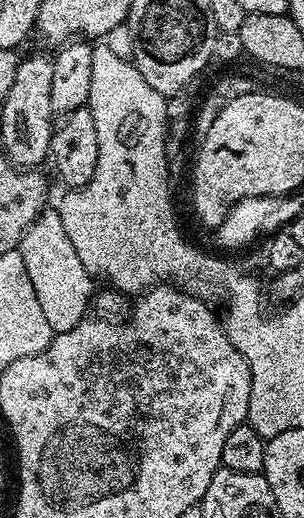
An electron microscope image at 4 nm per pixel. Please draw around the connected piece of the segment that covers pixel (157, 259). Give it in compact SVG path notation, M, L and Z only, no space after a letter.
M100 43L92 51L90 95L86 107L96 120L98 167L94 167L94 179L90 179L83 189L65 192L59 208L62 210L62 227L66 227L66 235L74 243L74 251L78 251L78 259L88 266L88 272L108 277L107 284L125 295L139 295L146 287L157 283L180 283L187 273L204 277L214 272L215 263L203 257L194 246L188 245L176 226L176 213L172 210L174 193L168 188L164 150L168 135L165 94L154 91L154 87L142 79L132 61L118 59L110 47Z

